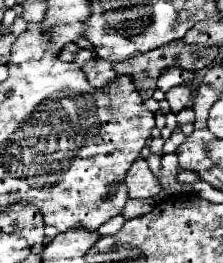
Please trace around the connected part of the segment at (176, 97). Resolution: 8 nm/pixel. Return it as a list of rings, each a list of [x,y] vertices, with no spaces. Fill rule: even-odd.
[[[176,86],[176,88],[172,88],[172,90],[166,92],[166,100],[168,100],[170,110],[174,114],[178,114],[182,108],[186,108],[190,98],[192,98],[192,92],[190,92],[188,86]]]

